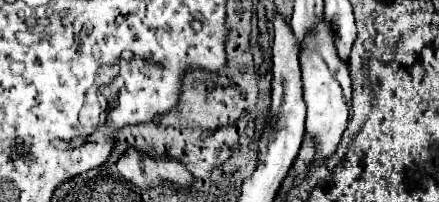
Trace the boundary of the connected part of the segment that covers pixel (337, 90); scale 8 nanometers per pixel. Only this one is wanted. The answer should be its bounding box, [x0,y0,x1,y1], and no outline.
[300,20,352,172]

